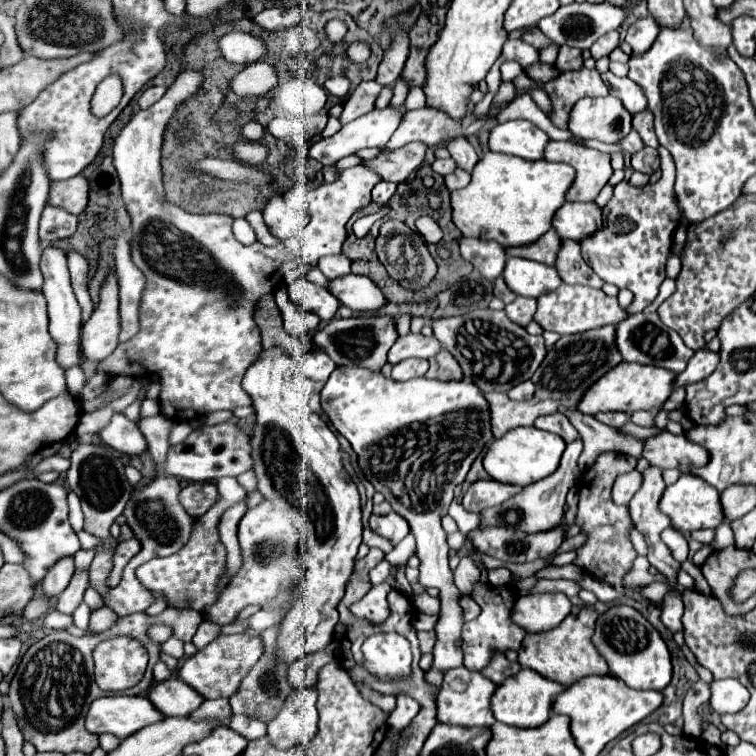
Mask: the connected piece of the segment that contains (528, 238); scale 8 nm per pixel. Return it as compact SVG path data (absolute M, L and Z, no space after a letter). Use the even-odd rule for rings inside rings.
M487 152L477 162L477 168L473 170L469 186L465 186L463 190L451 192L453 224L461 230L463 236L481 238L481 240L495 240L503 248L533 244L551 228L553 214L565 202L565 194L567 194L569 186L573 184L573 180L575 180L575 168L569 164L547 162L547 160L527 162L527 160L517 158L517 156L509 156L509 154L493 156L493 152Z

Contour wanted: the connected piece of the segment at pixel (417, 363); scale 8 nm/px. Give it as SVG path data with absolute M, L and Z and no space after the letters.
M409 358L409 360L401 360L393 366L393 380L411 380L417 376L425 376L429 364L423 358Z

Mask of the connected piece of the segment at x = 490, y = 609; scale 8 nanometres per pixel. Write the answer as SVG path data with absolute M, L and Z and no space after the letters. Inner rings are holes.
M477 582L475 584L475 594L473 600L481 606L481 614L465 622L463 628L463 652L465 652L465 668L473 672L481 672L489 662L495 652L507 652L507 650L519 650L523 632L517 628L517 624L509 624L509 608L513 606L515 592L511 586L491 586L487 582Z

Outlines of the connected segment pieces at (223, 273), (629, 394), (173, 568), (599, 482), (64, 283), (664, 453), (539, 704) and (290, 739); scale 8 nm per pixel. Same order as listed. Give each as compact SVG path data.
M185 70L177 76L159 102L147 110L139 110L115 138L113 164L121 182L121 198L133 224L131 260L147 276L147 284L139 306L139 334L135 334L129 342L119 344L115 352L97 366L99 372L109 376L147 376L157 372L161 382L161 414L179 422L195 420L197 416L205 416L215 410L251 406L251 398L241 388L241 380L249 368L249 362L253 362L263 350L259 328L253 320L255 304L263 294L273 292L283 276L290 277L290 283L301 277L295 268L296 265L298 269L302 267L291 258L289 252L293 252L293 248L289 248L287 240L273 247L263 246L259 242L243 246L231 232L233 218L229 214L189 214L165 200L161 168L163 132L177 106L193 96L201 82L201 72Z
M621 362L611 368L601 380L597 380L579 400L579 410L585 414L599 414L599 412L629 412L635 410L649 410L659 412L663 402L673 392L673 372L659 368L659 366L645 366L645 364L629 364Z
M221 478L217 482L217 490L219 490L219 500L209 508L209 512L205 512L205 516L199 516L195 520L189 542L177 554L171 554L167 558L153 558L137 568L137 578L141 580L141 584L147 586L149 590L163 592L169 600L169 608L205 612L205 608L213 606L221 594L219 580L225 572L227 552L219 540L217 524L221 520L221 514L227 508L241 502L247 496L247 492L243 486L239 486L235 478Z
M605 452L597 458L597 462L579 476L577 488L579 488L579 514L577 514L577 524L581 526L583 532L589 534L587 544L577 550L577 558L573 560L575 566L583 568L585 572L589 572L591 576L607 582L611 588L615 588L617 592L643 602L643 604L655 604L651 600L647 600L641 594L643 586L637 588L627 588L623 584L623 576L631 570L633 560L637 556L637 552L633 550L631 542L629 542L629 528L631 528L631 516L627 506L615 506L611 500L611 488L613 482L619 474L633 470L637 464L637 458L627 456L627 454L619 454L619 452Z
M43 244L43 254L41 254L41 272L45 278L43 284L43 294L47 298L49 306L49 332L57 340L59 350L57 350L57 360L63 368L77 366L81 360L81 350L79 350L79 332L81 332L81 306L77 304L77 298L73 294L71 282L69 282L69 270L67 270L67 258L61 248L55 248L51 244Z
M661 432L657 436L649 436L643 442L643 454L649 464L659 468L679 468L681 472L689 472L693 464L705 464L707 452L699 444L689 444L685 436L675 436L671 432Z
M523 668L517 676L511 676L497 688L497 692L493 694L493 700L491 700L491 708L493 708L495 718L503 724L517 726L517 728L537 728L549 720L553 700L563 690L565 690L563 684L557 684L529 668Z
M317 688L291 690L281 712L269 722L267 734L277 748L293 748L317 734Z

